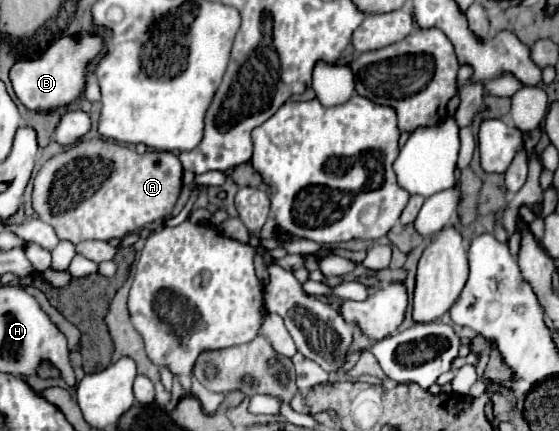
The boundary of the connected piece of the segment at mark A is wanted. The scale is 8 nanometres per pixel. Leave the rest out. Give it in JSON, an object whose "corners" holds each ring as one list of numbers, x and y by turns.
{"corners":[[82,139,46,161,38,171,34,179,32,207,44,223,54,227,60,239,68,239,74,245,86,239,124,239,148,223,164,221,172,213,182,189,182,171,182,163,178,161,176,153,170,151,146,151,144,155,138,155,134,149,128,149,126,145,118,145,114,141]]}

